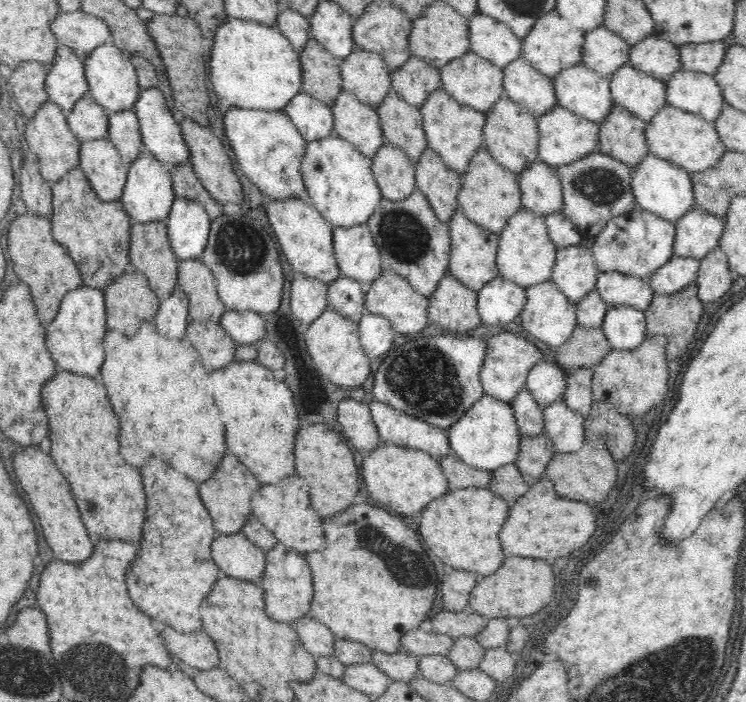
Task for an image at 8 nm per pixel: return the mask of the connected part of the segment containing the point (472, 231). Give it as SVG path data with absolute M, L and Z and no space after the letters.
M462 210L454 212L454 216L451 216L447 226L450 227L451 237L449 265L451 275L454 275L464 286L471 288L473 291L478 291L486 282L490 282L490 280L499 276L499 269L495 260L499 235L486 231L480 225L472 222Z

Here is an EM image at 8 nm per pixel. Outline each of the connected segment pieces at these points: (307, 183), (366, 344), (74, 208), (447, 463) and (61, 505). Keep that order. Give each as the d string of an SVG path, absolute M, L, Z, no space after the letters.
M335 133L322 140L306 142L306 152L303 153L299 170L302 184L309 196L308 200L333 227L352 228L356 224L367 224L368 218L374 214L375 208L378 208L383 198L372 172L371 157L362 154L353 144Z
M366 312L357 325L358 339L371 360L390 351L394 330L386 317Z
M80 168L50 182L50 188L54 207L50 216L52 235L74 260L84 285L103 290L116 276L132 269L129 260L132 220L120 200L101 201Z
M454 452L440 458L438 463L448 479L448 486L452 489L468 486L482 486L488 489L492 481L490 471L467 466Z
M30 446L24 452L18 452L14 456L14 474L20 482L20 488L24 490L32 510L38 516L40 528L44 532L46 542L52 548L54 558L79 564L90 557L96 543L89 537L74 496L70 496L70 486L66 484L64 476L58 472L58 468L50 460L50 456L46 456L38 448Z

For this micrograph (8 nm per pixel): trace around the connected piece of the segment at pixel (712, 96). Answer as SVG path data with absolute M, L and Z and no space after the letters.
M681 68L666 79L667 104L713 122L726 102L713 75Z

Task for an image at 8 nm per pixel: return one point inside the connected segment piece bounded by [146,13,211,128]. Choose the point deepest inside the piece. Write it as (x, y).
(181, 45)

